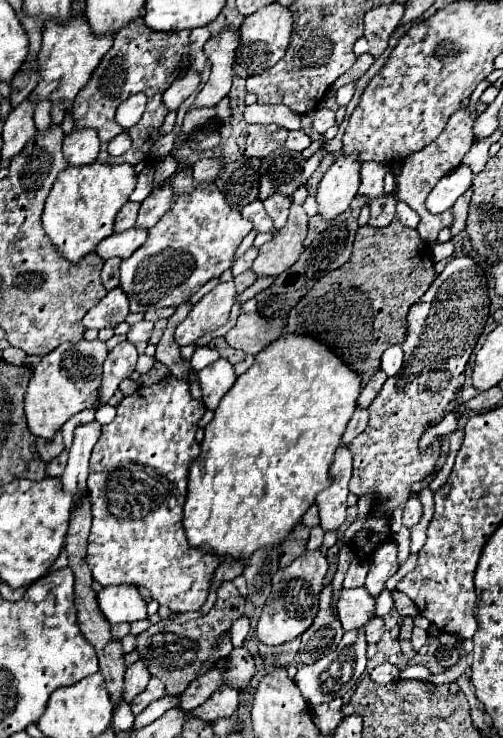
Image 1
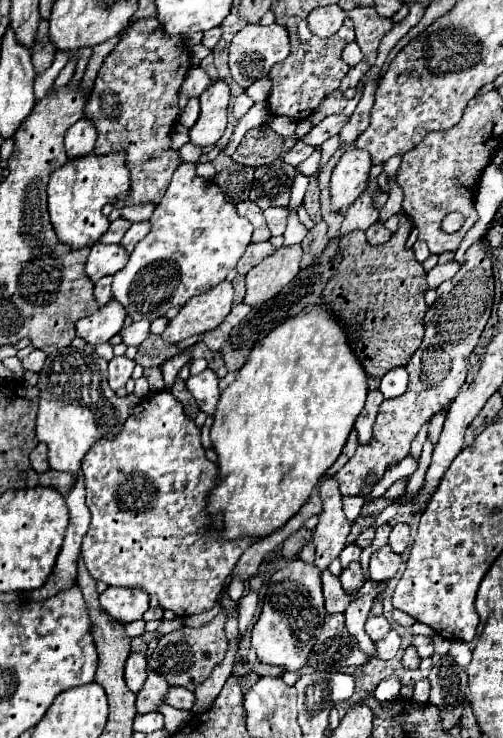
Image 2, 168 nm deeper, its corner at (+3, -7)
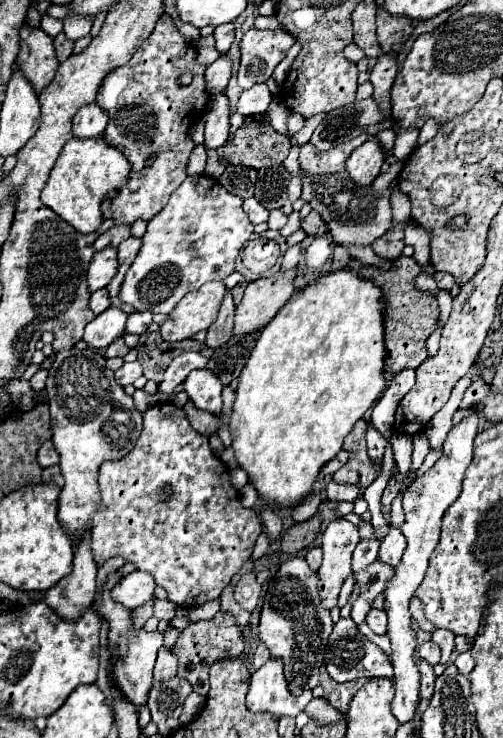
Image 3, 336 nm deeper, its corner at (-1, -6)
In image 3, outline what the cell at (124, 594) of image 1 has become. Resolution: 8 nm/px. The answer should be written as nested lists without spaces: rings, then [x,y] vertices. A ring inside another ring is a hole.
[[[134,571],[134,573],[128,573],[120,581],[120,585],[112,591],[112,597],[118,603],[122,603],[124,607],[136,609],[154,597],[154,587],[156,587],[156,583],[150,573]]]

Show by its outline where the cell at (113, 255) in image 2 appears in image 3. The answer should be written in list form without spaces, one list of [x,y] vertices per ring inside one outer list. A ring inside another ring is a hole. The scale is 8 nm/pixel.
[[[108,247],[104,251],[94,253],[90,267],[88,267],[88,289],[90,289],[90,293],[104,289],[114,275],[116,275],[116,249]]]

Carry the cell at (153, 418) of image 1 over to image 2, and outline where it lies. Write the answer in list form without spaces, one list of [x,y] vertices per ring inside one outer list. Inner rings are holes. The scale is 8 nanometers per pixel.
[[[162,390],[162,392],[152,394],[150,400],[142,400],[138,406],[134,406],[134,410],[128,416],[128,420],[124,422],[122,430],[112,440],[102,438],[102,440],[98,440],[88,450],[88,454],[82,460],[82,468],[84,468],[84,478],[86,478],[86,504],[88,504],[90,514],[92,514],[90,528],[88,528],[88,532],[84,536],[84,542],[82,542],[82,556],[84,556],[86,568],[92,574],[92,578],[94,580],[102,580],[108,586],[140,588],[140,590],[148,592],[150,596],[156,596],[158,602],[160,602],[160,606],[164,610],[172,610],[180,618],[182,616],[186,618],[186,616],[192,616],[192,614],[200,614],[200,612],[210,610],[216,604],[218,592],[222,590],[226,576],[232,572],[234,564],[238,562],[238,558],[242,556],[242,552],[252,544],[252,540],[250,538],[238,538],[234,542],[232,540],[224,542],[218,536],[202,536],[204,528],[208,528],[212,524],[214,526],[220,526],[220,520],[210,520],[208,514],[206,514],[206,494],[214,486],[214,480],[216,480],[216,464],[206,458],[204,448],[200,444],[200,428],[194,424],[192,418],[188,418],[188,414],[184,412],[184,406],[168,390]]]

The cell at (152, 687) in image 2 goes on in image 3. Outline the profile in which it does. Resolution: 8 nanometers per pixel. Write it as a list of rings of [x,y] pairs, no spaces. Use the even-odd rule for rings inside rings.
[[[162,647],[158,651],[158,661],[156,661],[156,667],[154,667],[154,679],[156,681],[172,679],[176,675],[176,667],[178,667],[178,659],[172,653],[172,649]]]

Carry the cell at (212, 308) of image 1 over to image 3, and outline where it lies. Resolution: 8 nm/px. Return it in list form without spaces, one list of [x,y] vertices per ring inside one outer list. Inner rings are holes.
[[[212,281],[200,287],[200,291],[186,295],[160,325],[160,335],[166,341],[182,341],[202,329],[208,329],[218,315],[222,295],[226,291],[228,289],[220,281]]]

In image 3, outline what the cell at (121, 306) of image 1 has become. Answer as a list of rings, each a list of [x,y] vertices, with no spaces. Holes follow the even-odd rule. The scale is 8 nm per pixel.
[[[108,307],[94,317],[84,331],[84,341],[92,349],[106,349],[112,341],[126,333],[126,313],[118,307]]]

